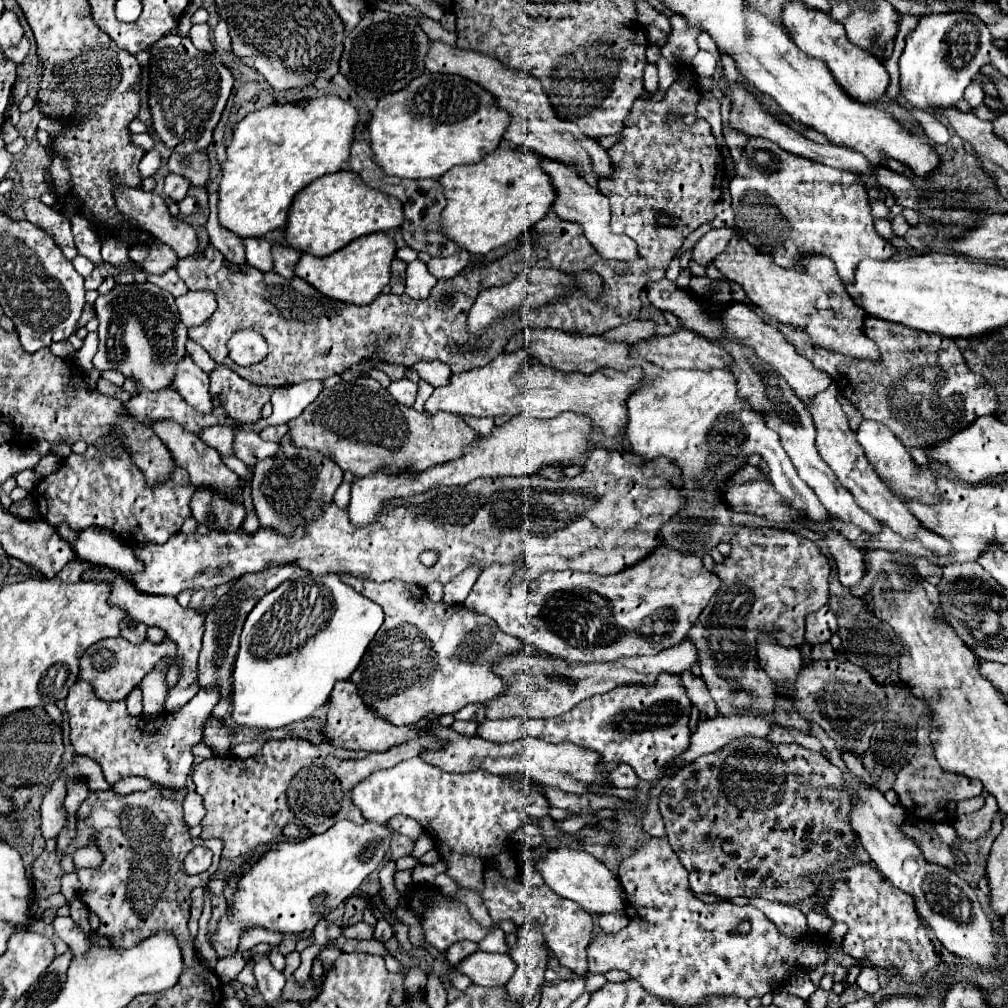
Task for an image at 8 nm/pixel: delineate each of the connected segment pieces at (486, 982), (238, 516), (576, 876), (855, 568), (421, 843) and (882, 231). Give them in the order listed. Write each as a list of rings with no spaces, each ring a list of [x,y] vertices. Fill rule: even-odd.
[[[477,950],[475,954],[467,956],[459,964],[459,972],[467,974],[473,984],[483,986],[483,988],[495,988],[495,986],[505,986],[509,978],[515,974],[515,960],[505,952],[505,954],[489,954]]]
[[[203,488],[195,492],[191,500],[191,512],[199,524],[221,532],[233,532],[245,520],[243,504],[223,500],[223,496],[211,496],[211,492],[203,492]]]
[[[555,848],[549,850],[549,854],[537,862],[537,870],[541,872],[545,884],[555,890],[555,894],[573,900],[583,910],[591,914],[613,914],[625,910],[625,890],[619,882],[619,878],[597,858],[583,850],[571,850],[571,848]]]
[[[829,528],[825,534],[821,534],[821,540],[827,544],[829,554],[833,556],[839,572],[839,580],[845,588],[851,588],[859,584],[859,580],[865,576],[863,568],[863,554],[861,550],[851,544],[841,532]]]
[[[419,838],[417,842],[415,842],[415,848],[413,848],[413,852],[411,852],[411,856],[415,858],[415,860],[419,860],[425,852],[429,852],[433,848],[433,840],[431,838]]]
[[[875,218],[874,226],[877,227],[877,232],[879,232],[879,236],[883,236],[885,240],[891,240],[891,238],[895,238],[895,234],[893,234],[893,228],[891,228],[889,220]]]

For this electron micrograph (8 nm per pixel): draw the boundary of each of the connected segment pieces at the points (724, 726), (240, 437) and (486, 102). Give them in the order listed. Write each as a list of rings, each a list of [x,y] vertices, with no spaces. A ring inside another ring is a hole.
[[[717,714],[713,720],[707,718],[707,720],[703,720],[703,722],[697,724],[697,730],[691,736],[691,748],[683,756],[679,756],[679,760],[675,760],[675,762],[689,764],[689,762],[693,762],[695,758],[699,758],[703,754],[711,754],[711,752],[723,748],[725,744],[733,742],[735,738],[745,738],[745,736],[767,738],[767,734],[771,732],[773,726],[775,724],[771,724],[771,720],[767,720],[765,716],[753,716],[753,714],[751,716],[721,716],[721,714]]]
[[[235,432],[235,456],[243,460],[247,466],[255,466],[257,462],[271,458],[279,452],[277,442],[265,442],[255,432]]]
[[[431,74],[415,78],[403,92],[383,96],[369,122],[371,148],[387,176],[441,178],[453,166],[475,164],[499,148],[511,114],[499,108],[493,94],[477,82],[457,74]]]

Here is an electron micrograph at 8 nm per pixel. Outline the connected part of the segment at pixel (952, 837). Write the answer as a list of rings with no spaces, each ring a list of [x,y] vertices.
[[[945,822],[935,824],[934,830],[937,832],[942,842],[949,846],[959,840],[958,835],[951,824],[945,824]]]

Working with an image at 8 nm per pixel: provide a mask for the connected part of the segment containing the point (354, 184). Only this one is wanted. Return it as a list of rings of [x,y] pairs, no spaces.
[[[339,170],[337,174],[317,178],[293,200],[287,220],[287,242],[301,252],[327,256],[355,238],[401,228],[403,218],[403,204],[397,198],[369,188],[351,170]]]

